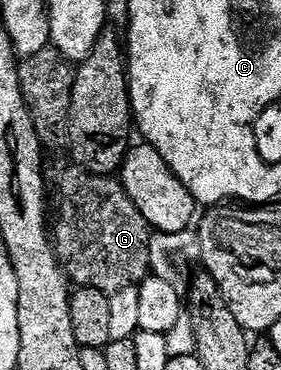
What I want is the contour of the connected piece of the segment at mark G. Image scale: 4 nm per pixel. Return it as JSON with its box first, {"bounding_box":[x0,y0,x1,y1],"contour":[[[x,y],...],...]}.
{"bounding_box":[51,168,151,296],"contour":[[[72,168],[73,170],[65,170],[61,174],[61,179],[57,182],[57,195],[51,198],[51,241],[53,243],[53,251],[57,254],[57,260],[61,264],[61,269],[65,272],[65,277],[74,287],[86,286],[87,288],[95,288],[99,292],[112,296],[115,292],[119,292],[128,286],[137,286],[150,277],[151,271],[149,267],[148,246],[151,235],[151,227],[143,220],[143,216],[139,212],[139,208],[135,208],[135,204],[125,191],[125,187],[121,185],[116,177],[106,176],[103,174],[90,174],[89,171],[80,168]]]}

